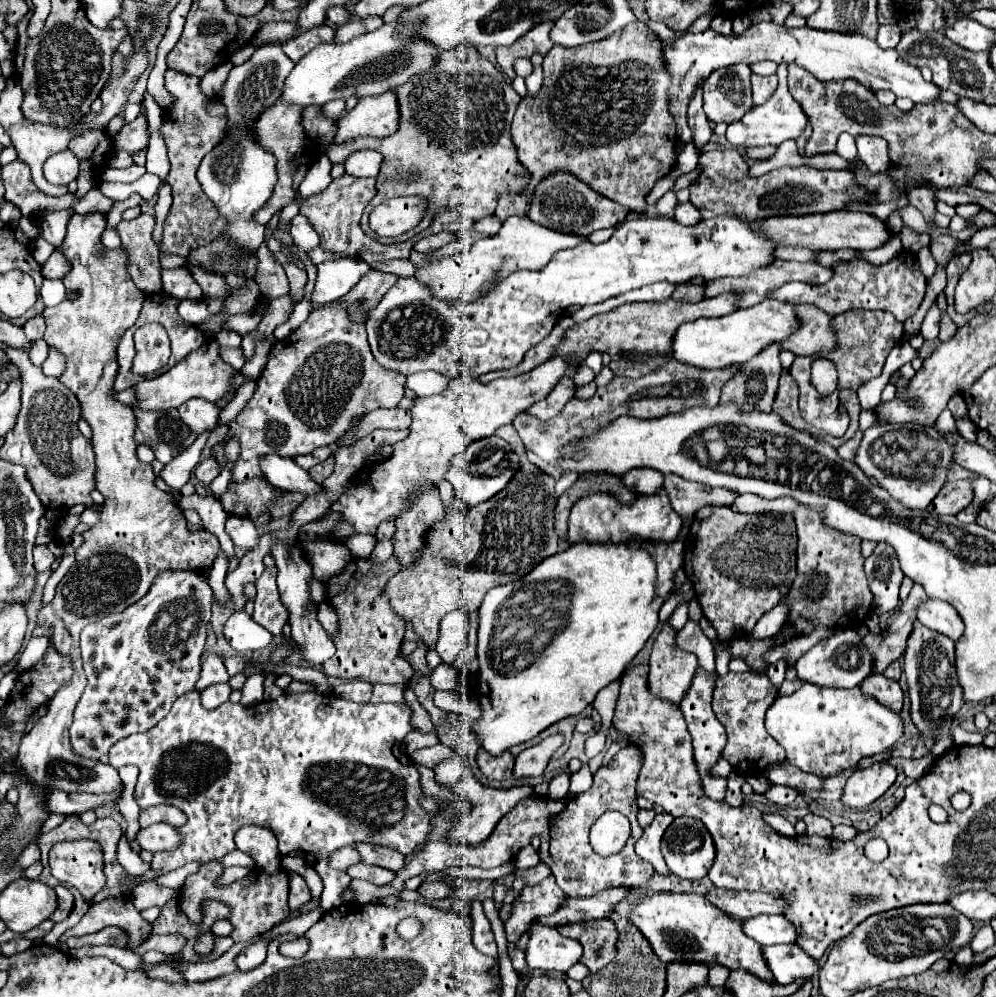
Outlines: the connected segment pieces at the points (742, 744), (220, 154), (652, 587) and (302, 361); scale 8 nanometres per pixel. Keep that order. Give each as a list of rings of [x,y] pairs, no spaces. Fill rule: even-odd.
[[[729,672],[727,678],[716,681],[712,708],[729,736],[723,758],[727,758],[733,768],[743,770],[747,776],[763,776],[769,764],[785,760],[785,750],[769,736],[763,724],[765,712],[775,698],[777,690],[765,672]]]
[[[261,46],[245,64],[231,68],[219,94],[227,110],[227,130],[217,144],[217,190],[205,190],[205,194],[213,200],[217,212],[227,218],[227,226],[219,236],[233,242],[245,258],[255,256],[265,240],[265,226],[257,224],[253,214],[265,206],[277,184],[277,160],[257,142],[253,124],[265,108],[271,108],[281,98],[285,78],[293,66],[281,46]]]
[[[675,540],[665,544],[663,548],[657,548],[657,544],[651,546],[651,542],[641,542],[637,544],[619,544],[619,546],[589,546],[589,544],[577,544],[577,546],[569,546],[563,552],[557,552],[557,556],[551,556],[549,560],[541,562],[533,572],[529,572],[529,576],[525,576],[525,580],[517,580],[517,584],[505,584],[505,586],[497,586],[491,588],[479,608],[479,646],[477,646],[477,656],[479,656],[479,684],[483,686],[485,696],[479,696],[479,704],[483,710],[483,716],[475,722],[473,730],[479,736],[481,746],[485,746],[485,750],[489,754],[501,754],[505,750],[509,750],[511,746],[531,740],[535,738],[541,730],[545,730],[547,726],[555,724],[561,718],[567,716],[575,716],[579,712],[583,712],[597,696],[597,692],[601,688],[605,688],[609,682],[617,680],[623,676],[627,664],[635,658],[635,654],[645,646],[647,638],[653,634],[653,630],[659,624],[659,610],[663,606],[663,602],[667,600],[667,596],[673,590],[675,584],[675,574],[683,570],[683,542]]]
[[[329,306],[313,312],[301,328],[291,332],[285,340],[277,340],[271,348],[269,362],[259,376],[259,388],[253,398],[247,402],[243,412],[229,422],[229,432],[223,442],[211,448],[211,456],[225,468],[229,462],[225,460],[225,446],[229,438],[237,438],[241,446],[239,458],[231,466],[231,482],[265,478],[261,472],[261,456],[263,454],[279,454],[285,458],[295,458],[299,454],[309,454],[319,446],[329,446],[341,436],[355,416],[371,412],[375,408],[395,408],[403,398],[405,376],[387,368],[381,368],[371,354],[365,326],[353,324],[349,316],[339,306]]]

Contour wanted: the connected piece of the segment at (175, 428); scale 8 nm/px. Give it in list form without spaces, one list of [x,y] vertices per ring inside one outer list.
[[[135,408],[137,432],[135,442],[149,446],[157,460],[163,464],[171,462],[181,442],[189,436],[189,428],[185,428],[177,410],[161,412],[161,410],[141,410]]]

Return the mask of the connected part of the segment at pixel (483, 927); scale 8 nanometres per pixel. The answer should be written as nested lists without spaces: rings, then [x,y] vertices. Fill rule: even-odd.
[[[479,900],[471,902],[471,918],[473,918],[473,944],[483,954],[497,958],[497,946],[495,946],[495,938],[493,938],[493,932],[491,932],[491,922],[487,920]]]

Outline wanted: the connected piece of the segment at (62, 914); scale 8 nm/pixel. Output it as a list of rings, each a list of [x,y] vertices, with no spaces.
[[[57,886],[55,892],[57,892],[57,910],[51,914],[51,920],[57,924],[57,922],[63,922],[71,914],[73,894],[65,886]]]

